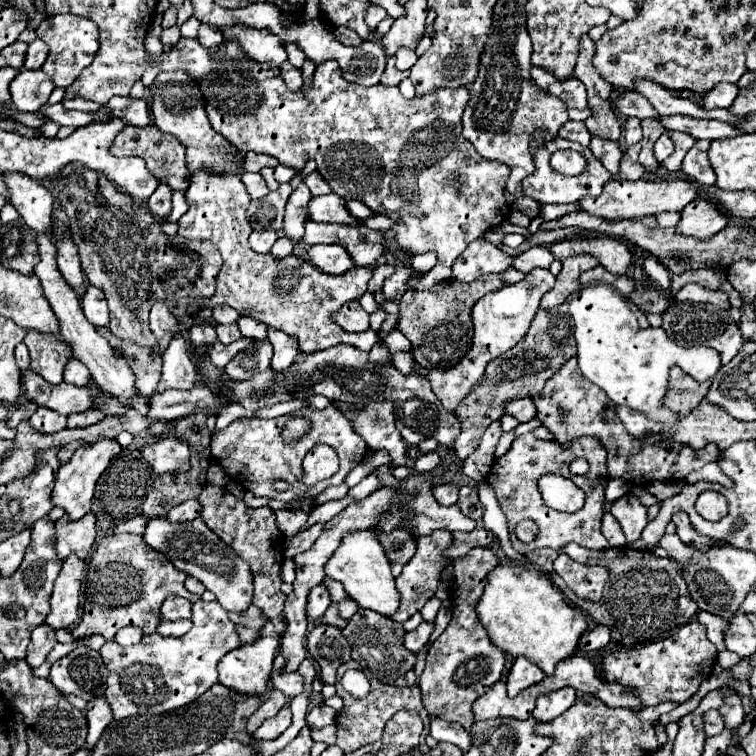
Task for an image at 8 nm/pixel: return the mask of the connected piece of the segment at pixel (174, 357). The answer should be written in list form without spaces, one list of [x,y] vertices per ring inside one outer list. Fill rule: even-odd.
[[[177,336],[163,352],[163,376],[159,380],[157,392],[165,392],[171,388],[191,390],[195,384],[197,384],[197,372],[191,360],[189,346],[181,336]]]

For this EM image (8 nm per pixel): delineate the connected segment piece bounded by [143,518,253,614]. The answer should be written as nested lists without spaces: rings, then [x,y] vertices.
[[[151,518],[143,538],[151,548],[163,552],[175,568],[201,580],[207,590],[217,596],[217,602],[227,612],[241,614],[249,608],[253,600],[253,574],[249,570],[249,564],[239,554],[235,554],[233,548],[221,542],[221,538],[217,538],[201,518],[183,524],[171,524],[165,518]]]

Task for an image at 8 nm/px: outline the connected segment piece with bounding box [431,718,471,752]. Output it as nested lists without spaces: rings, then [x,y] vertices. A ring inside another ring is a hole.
[[[431,718],[431,736],[435,740],[445,740],[455,746],[459,746],[463,752],[471,746],[471,736],[465,728],[453,724],[453,722],[441,722],[439,718]]]

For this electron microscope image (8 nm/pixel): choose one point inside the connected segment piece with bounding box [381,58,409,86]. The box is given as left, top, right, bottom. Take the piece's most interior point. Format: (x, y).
(392, 77)

